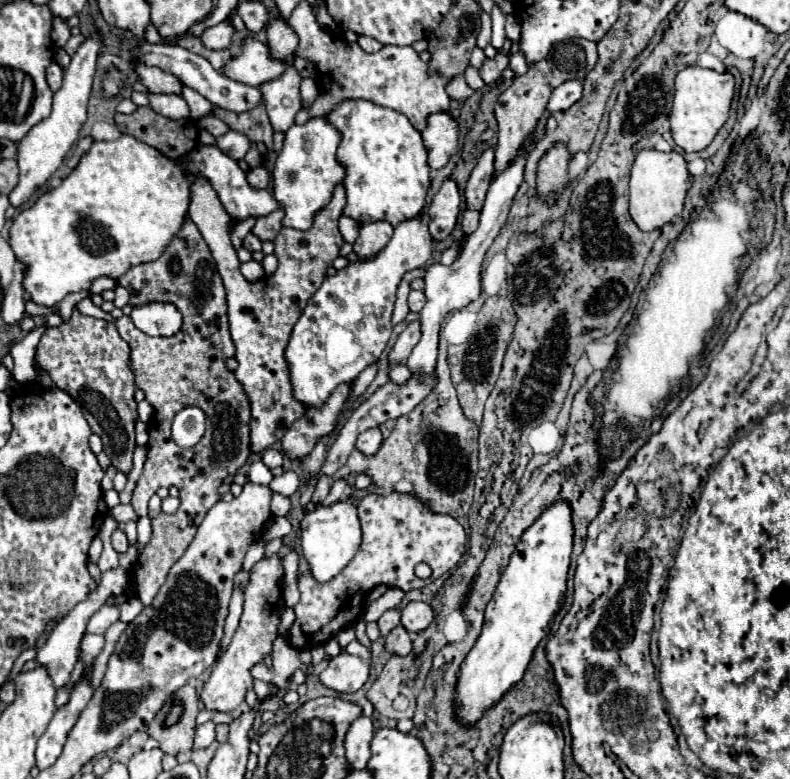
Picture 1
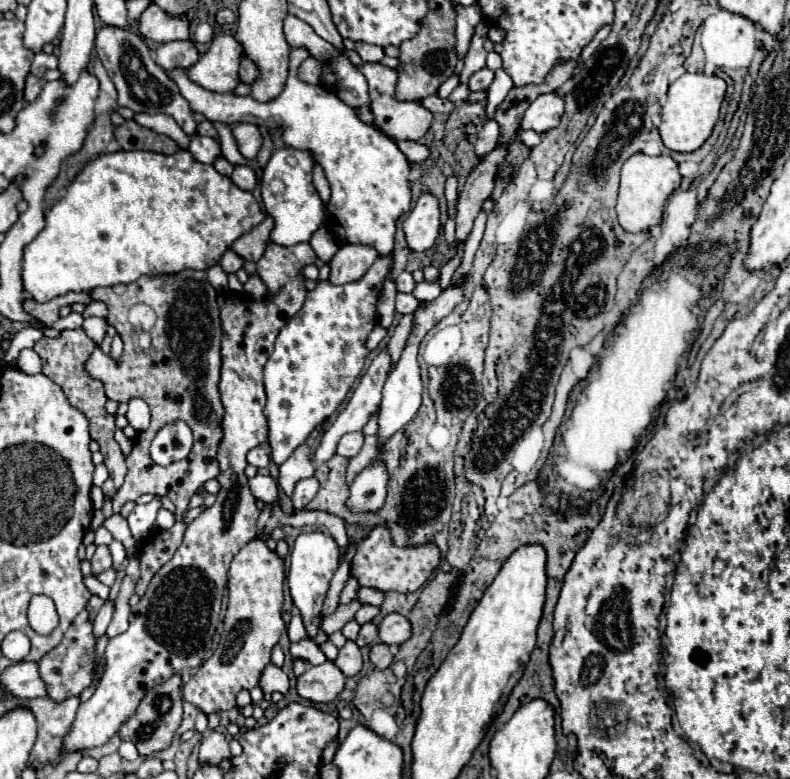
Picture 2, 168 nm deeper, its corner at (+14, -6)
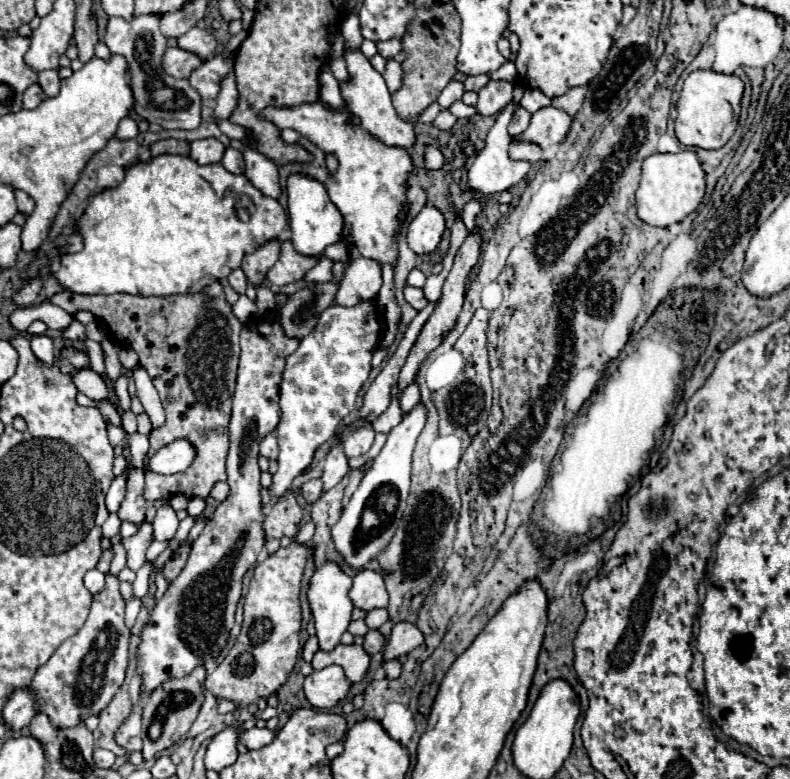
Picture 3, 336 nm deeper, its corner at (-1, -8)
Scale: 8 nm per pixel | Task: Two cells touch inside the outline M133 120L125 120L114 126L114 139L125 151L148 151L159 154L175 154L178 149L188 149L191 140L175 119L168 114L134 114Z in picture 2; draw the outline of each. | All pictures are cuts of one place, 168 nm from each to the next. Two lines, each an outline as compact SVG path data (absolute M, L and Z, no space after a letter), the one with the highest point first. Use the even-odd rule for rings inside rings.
M141 112L134 114L135 122L148 128L148 130L158 133L158 135L168 136L178 145L178 149L188 149L191 140L185 131L181 129L181 126L175 122L175 119L168 114L148 114Z
M125 120L120 126L114 126L114 139L125 151L148 151L171 155L178 150L178 145L172 138L158 135L154 131L144 128L133 120Z

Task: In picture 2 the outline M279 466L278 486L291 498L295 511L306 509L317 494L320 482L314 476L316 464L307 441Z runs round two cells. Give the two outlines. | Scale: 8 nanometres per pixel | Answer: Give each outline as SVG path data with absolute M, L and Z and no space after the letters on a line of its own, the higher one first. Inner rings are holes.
M307 441L295 449L291 456L279 466L278 486L287 496L292 496L295 485L301 479L315 474L316 464L311 454L311 446Z
M314 475L297 482L297 485L295 485L295 491L293 491L292 496L290 496L295 511L306 509L306 506L309 505L309 502L311 502L317 494L319 486L320 482Z

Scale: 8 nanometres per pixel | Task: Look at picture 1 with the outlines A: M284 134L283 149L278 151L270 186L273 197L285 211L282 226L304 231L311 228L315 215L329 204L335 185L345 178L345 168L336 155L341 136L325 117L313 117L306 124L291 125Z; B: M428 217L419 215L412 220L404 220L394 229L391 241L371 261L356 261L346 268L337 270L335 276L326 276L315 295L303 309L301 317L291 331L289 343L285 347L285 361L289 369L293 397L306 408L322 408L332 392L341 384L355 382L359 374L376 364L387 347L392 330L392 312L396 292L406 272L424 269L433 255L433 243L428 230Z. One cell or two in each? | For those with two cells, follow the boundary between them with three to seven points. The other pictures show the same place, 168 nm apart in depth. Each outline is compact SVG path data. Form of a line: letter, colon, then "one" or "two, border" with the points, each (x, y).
A: one
B: one

